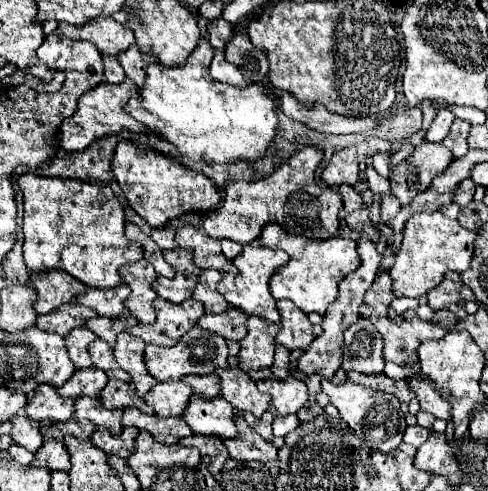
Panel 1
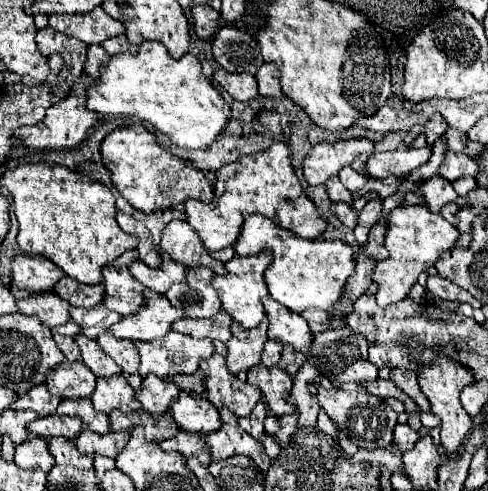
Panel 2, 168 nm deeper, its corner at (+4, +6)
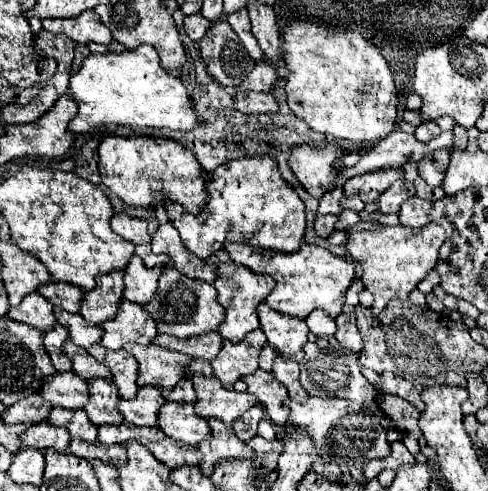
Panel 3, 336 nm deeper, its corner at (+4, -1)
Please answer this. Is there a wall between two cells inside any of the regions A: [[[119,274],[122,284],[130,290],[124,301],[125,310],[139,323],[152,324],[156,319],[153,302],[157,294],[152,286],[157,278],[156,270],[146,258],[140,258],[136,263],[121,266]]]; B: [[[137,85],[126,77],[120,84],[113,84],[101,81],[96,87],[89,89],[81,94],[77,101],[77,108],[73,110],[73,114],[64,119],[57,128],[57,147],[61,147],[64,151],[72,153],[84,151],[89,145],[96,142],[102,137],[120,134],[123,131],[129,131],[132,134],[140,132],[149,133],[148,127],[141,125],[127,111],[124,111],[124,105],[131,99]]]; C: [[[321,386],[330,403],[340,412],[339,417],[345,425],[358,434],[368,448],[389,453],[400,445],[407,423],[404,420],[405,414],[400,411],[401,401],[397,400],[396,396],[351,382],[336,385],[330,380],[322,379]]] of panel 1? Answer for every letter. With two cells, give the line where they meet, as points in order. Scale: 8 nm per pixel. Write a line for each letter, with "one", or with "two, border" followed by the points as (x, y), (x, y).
A: one
B: one
C: one

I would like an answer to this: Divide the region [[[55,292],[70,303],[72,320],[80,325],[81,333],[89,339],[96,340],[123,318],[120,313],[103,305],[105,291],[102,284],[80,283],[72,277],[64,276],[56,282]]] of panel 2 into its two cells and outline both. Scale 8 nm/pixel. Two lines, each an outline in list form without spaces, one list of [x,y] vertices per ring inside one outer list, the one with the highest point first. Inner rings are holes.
[[[64,276],[56,282],[55,292],[74,307],[90,308],[103,304],[105,291],[102,284],[80,283],[72,277]]]
[[[103,304],[90,308],[71,306],[70,316],[76,324],[80,325],[81,333],[94,340],[123,318],[123,315],[111,311]]]

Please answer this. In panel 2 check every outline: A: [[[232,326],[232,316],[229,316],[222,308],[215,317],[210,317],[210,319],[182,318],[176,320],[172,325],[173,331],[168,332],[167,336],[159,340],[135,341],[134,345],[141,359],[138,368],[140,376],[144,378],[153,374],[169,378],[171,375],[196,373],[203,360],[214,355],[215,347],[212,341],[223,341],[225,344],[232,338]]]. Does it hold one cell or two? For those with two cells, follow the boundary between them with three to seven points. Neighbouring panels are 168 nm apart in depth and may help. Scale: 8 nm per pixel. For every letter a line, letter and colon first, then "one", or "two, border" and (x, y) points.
A: two, border (173, 331), (183, 332), (194, 337), (207, 337), (211, 341)

